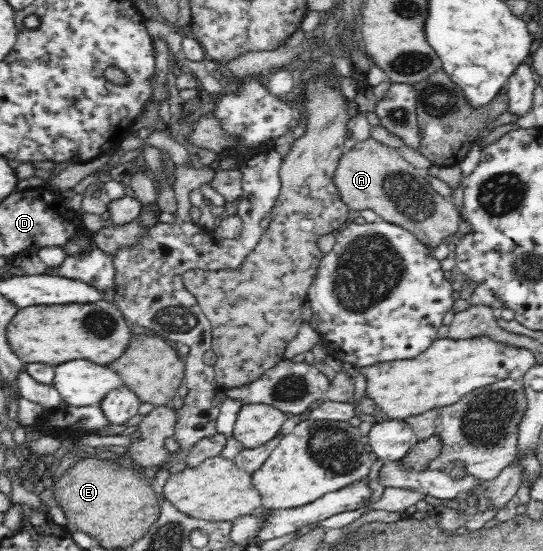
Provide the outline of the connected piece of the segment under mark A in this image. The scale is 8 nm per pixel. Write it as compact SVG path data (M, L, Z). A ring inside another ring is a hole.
M370 137L364 141L357 141L356 145L352 145L349 150L345 150L340 156L336 171L334 171L334 184L338 188L340 199L350 209L359 212L362 209L372 209L378 219L411 231L431 249L458 232L458 223L460 223L458 210L449 198L445 198L432 189L430 181L428 181L427 171L416 169L411 163L404 161L395 148L380 143L374 138Z

